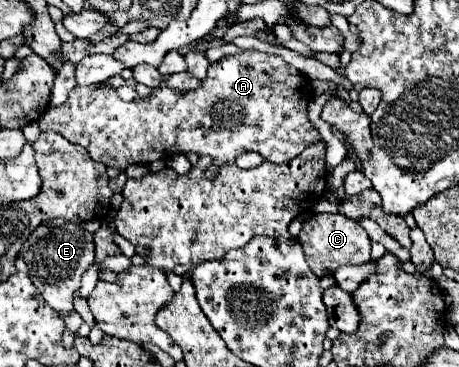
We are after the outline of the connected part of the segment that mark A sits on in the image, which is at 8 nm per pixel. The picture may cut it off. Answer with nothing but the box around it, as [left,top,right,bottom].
[38,51,320,171]

